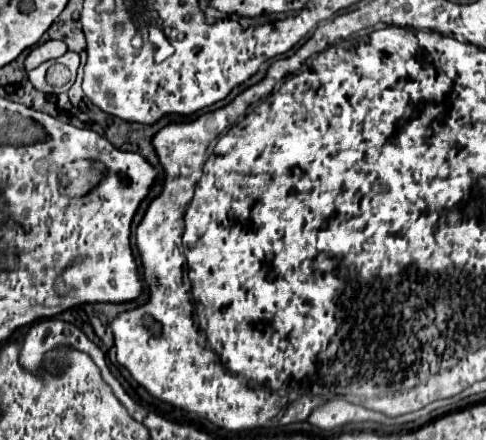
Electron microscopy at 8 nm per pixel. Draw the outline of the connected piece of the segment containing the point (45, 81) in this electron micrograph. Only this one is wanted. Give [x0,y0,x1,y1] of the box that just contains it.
[29,51,79,93]

